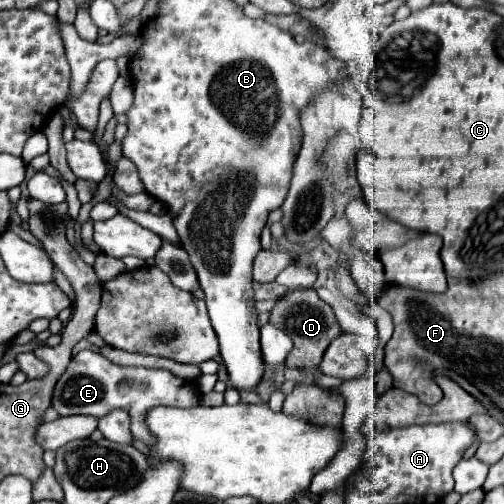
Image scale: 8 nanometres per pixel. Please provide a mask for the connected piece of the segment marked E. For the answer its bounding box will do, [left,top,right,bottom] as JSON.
[51,351,201,445]

